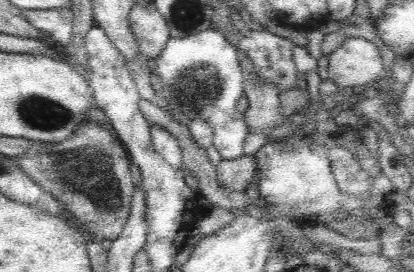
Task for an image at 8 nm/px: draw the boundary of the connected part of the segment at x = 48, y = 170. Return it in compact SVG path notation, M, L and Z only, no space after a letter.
M84 120L74 132L59 144L31 140L29 152L19 158L19 164L43 190L63 202L69 214L73 214L73 222L83 225L99 240L115 240L127 223L136 189L130 171L131 159L109 126Z

